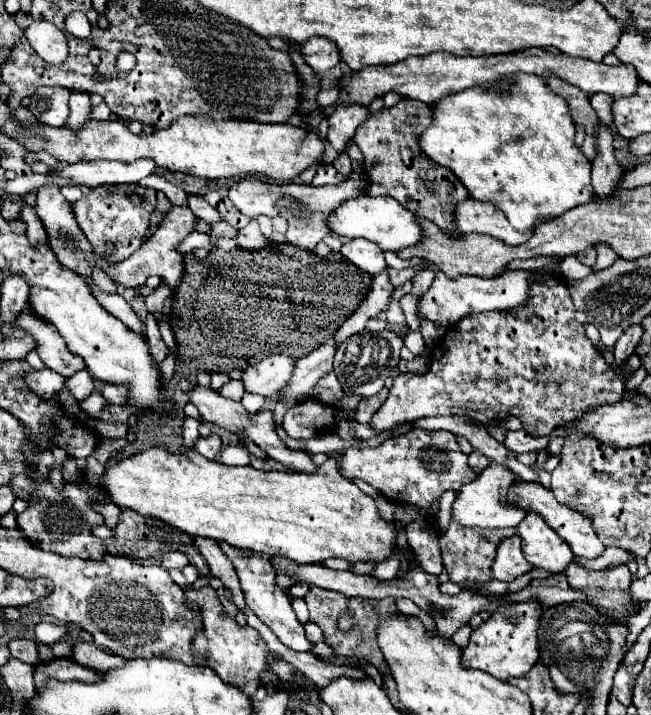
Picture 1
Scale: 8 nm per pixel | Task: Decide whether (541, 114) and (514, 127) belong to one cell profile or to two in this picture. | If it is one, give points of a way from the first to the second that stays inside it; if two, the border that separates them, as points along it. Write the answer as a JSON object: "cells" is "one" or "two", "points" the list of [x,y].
{"cells":"one","points":[[528,117]]}

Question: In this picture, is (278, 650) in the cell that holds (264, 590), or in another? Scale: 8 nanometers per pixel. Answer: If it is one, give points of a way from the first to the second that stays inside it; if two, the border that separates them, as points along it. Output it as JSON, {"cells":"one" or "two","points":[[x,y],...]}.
{"cells":"two","points":[[243,592],[247,606],[272,630],[272,633],[279,637],[279,640],[285,646],[297,652],[311,653]]}

